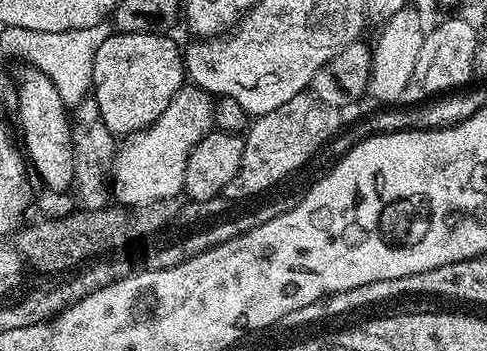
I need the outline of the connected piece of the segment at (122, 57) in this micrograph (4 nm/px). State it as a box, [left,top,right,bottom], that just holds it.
[91,32,186,135]

